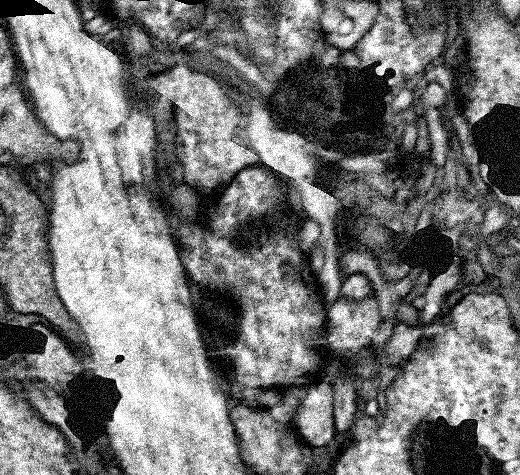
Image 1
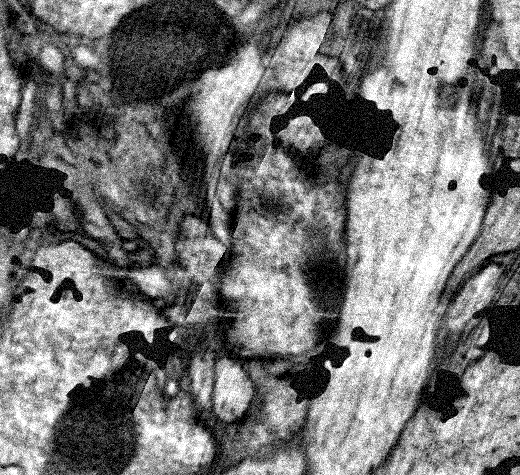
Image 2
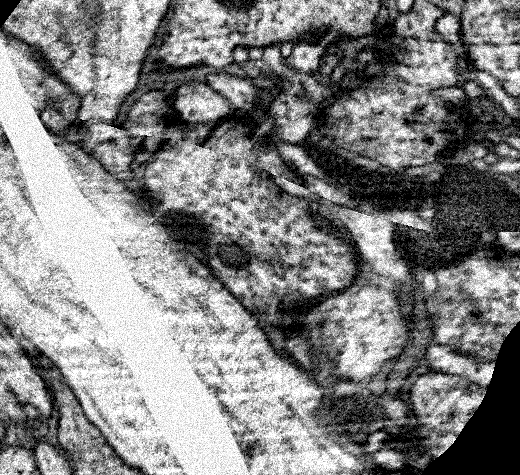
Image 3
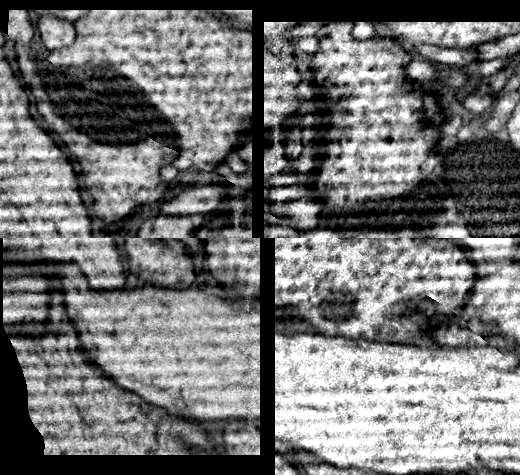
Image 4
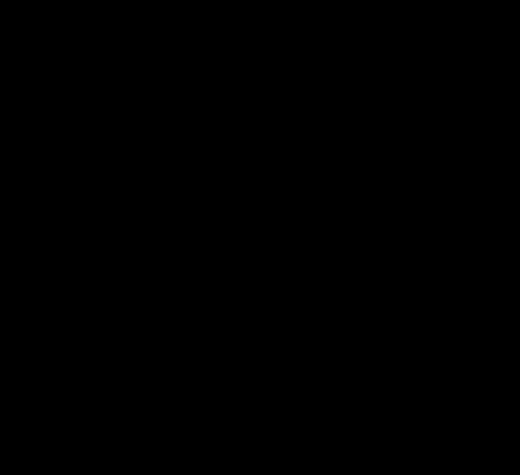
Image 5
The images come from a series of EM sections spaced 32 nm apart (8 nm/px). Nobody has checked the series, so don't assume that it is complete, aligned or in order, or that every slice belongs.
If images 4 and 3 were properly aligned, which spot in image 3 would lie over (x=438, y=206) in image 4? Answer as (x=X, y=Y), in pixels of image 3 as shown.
(x=416, y=204)

